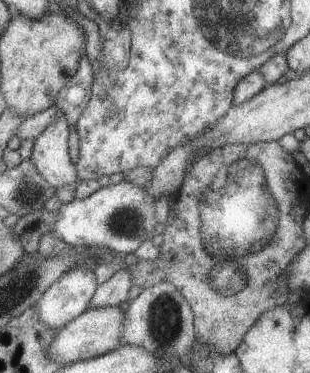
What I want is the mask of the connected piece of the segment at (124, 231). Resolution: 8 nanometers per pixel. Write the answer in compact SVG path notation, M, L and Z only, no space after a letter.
M121 180L116 184L109 183L97 189L85 198L74 198L71 202L58 208L54 232L68 245L81 248L111 249L116 254L133 253L144 241L154 242L160 223L154 216L155 197L142 186Z

